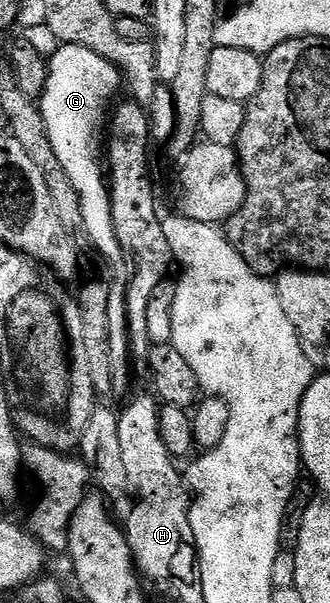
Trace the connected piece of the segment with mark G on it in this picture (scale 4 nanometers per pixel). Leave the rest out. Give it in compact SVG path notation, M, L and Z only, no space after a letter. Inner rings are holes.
M69 43L59 45L50 57L44 91L37 103L43 114L49 145L53 147L61 169L65 169L65 177L69 177L69 185L73 185L79 195L81 221L85 221L85 229L94 236L94 244L104 254L107 269L117 267L125 261L123 250L117 241L117 229L113 225L111 193L105 178L105 167L101 162L101 132L109 115L107 99L113 98L119 87L121 91L121 72L118 67L93 53L93 49Z

